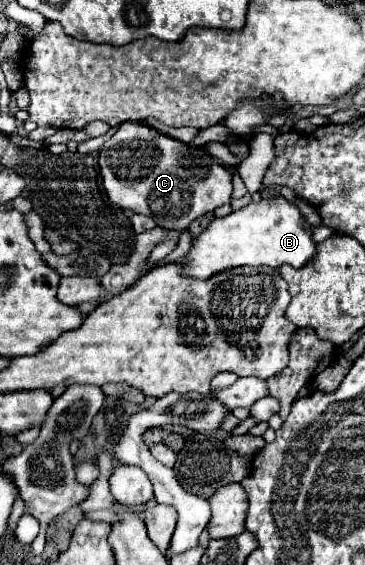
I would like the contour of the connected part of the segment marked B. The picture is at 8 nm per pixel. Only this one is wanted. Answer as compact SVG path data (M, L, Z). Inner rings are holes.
M276 197L276 199L262 199L260 203L252 201L248 207L240 209L240 211L232 211L224 219L214 219L196 239L192 239L190 251L182 259L182 273L192 279L206 279L206 277L212 277L220 271L244 267L244 265L280 267L280 265L288 263L298 269L298 267L304 267L314 255L316 255L316 243L312 239L310 225L306 223L306 219L300 215L298 207L292 201L286 201L284 197Z

